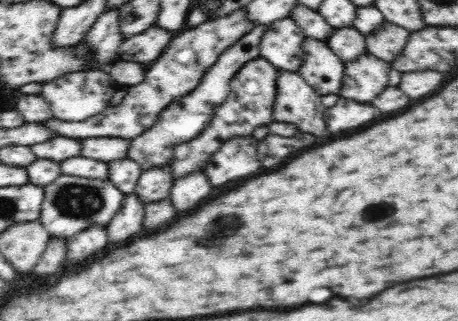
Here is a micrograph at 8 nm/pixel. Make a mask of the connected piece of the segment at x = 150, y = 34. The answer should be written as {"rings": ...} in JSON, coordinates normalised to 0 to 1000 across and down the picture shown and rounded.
{"rings":[[[328,81],[301,109],[269,118],[255,162],[255,184],[282,193],[308,193],[323,202],[360,165],[382,103],[349,81]]]}

